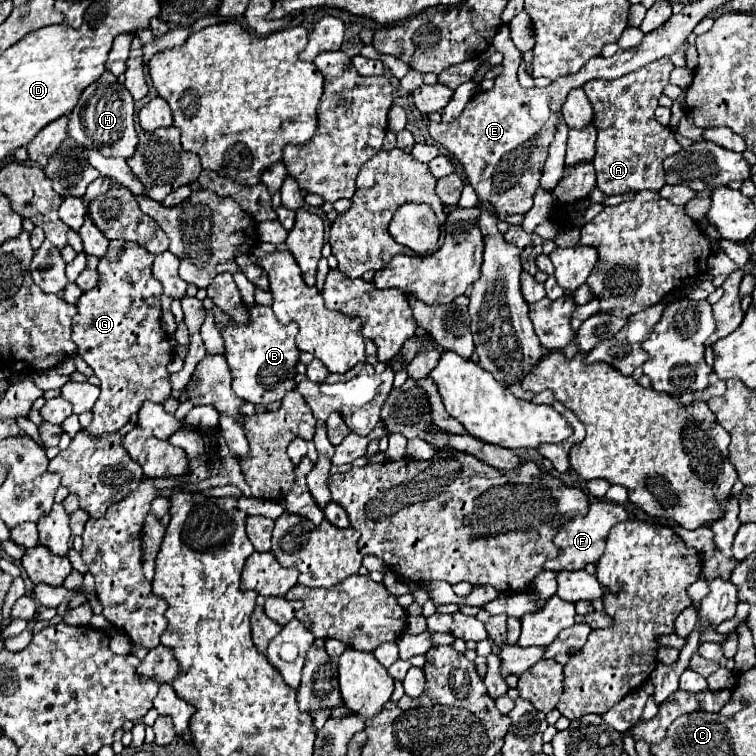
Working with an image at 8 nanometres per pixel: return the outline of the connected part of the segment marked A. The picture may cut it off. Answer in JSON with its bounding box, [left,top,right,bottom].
[584,57,682,195]

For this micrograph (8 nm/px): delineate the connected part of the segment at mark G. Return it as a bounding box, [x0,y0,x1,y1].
[72,241,172,437]

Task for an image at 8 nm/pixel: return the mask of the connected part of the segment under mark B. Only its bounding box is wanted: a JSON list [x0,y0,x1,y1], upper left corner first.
[222,307,298,405]

